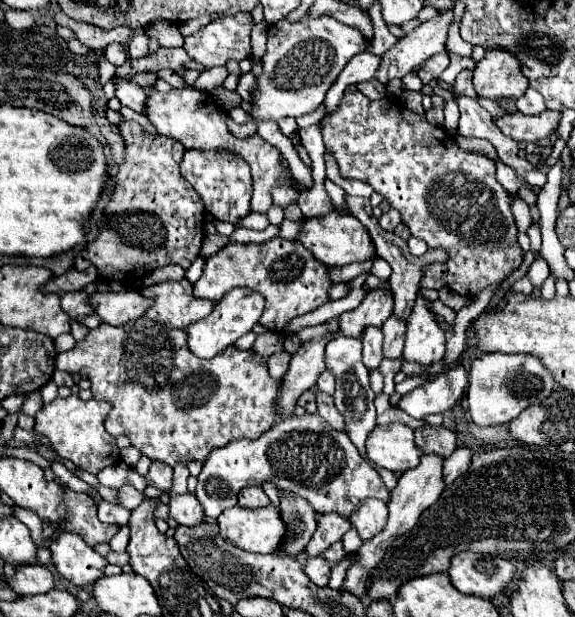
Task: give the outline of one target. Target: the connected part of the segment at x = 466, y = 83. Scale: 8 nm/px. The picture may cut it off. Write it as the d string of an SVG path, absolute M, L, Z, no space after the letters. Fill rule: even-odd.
M461 72L457 78L455 78L455 82L449 86L449 92L457 98L457 96L471 96L471 98L475 98L475 90L473 90L473 86L471 86L471 72Z

